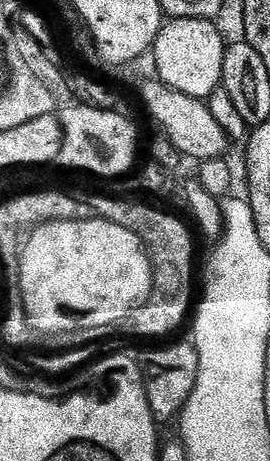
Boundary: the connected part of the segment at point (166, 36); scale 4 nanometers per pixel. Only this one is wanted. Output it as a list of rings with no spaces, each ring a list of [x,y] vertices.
[[[175,18],[166,21],[151,47],[157,65],[156,77],[173,90],[192,98],[208,99],[221,86],[227,38],[217,31],[218,23],[207,18]]]

